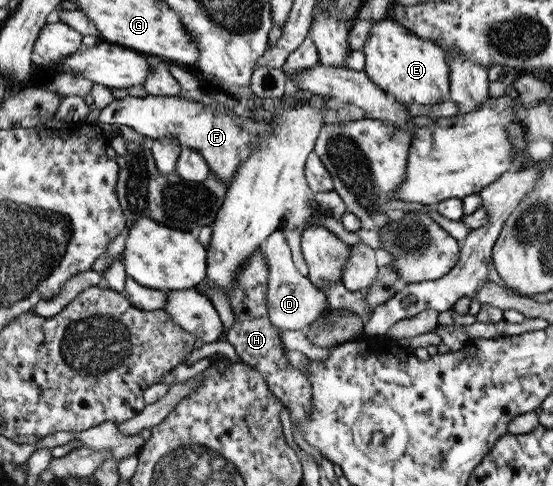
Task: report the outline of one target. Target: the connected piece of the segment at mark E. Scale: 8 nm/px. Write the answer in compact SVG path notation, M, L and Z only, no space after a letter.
M390 17L374 21L366 37L364 71L400 103L434 105L448 100L450 68L442 47L409 31Z

